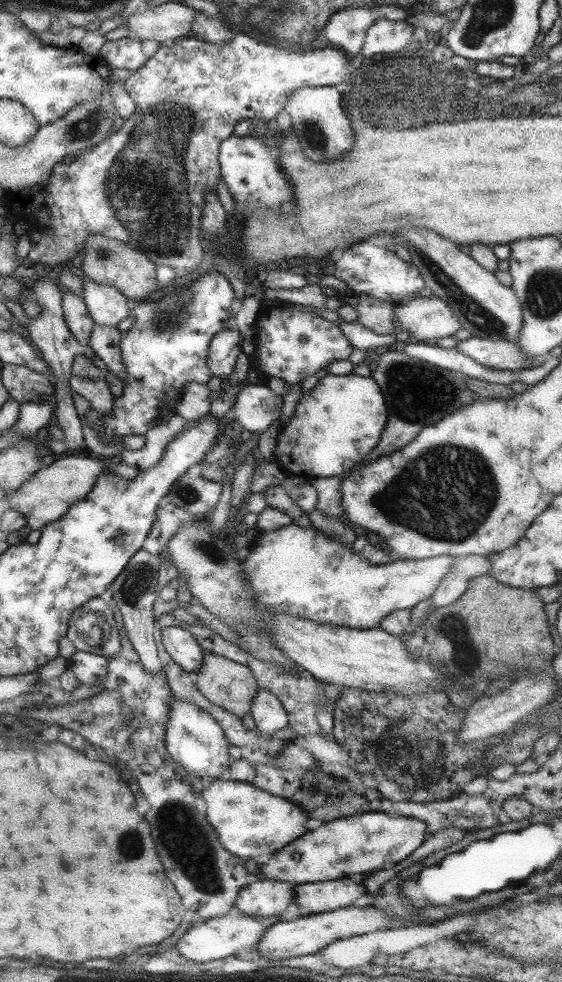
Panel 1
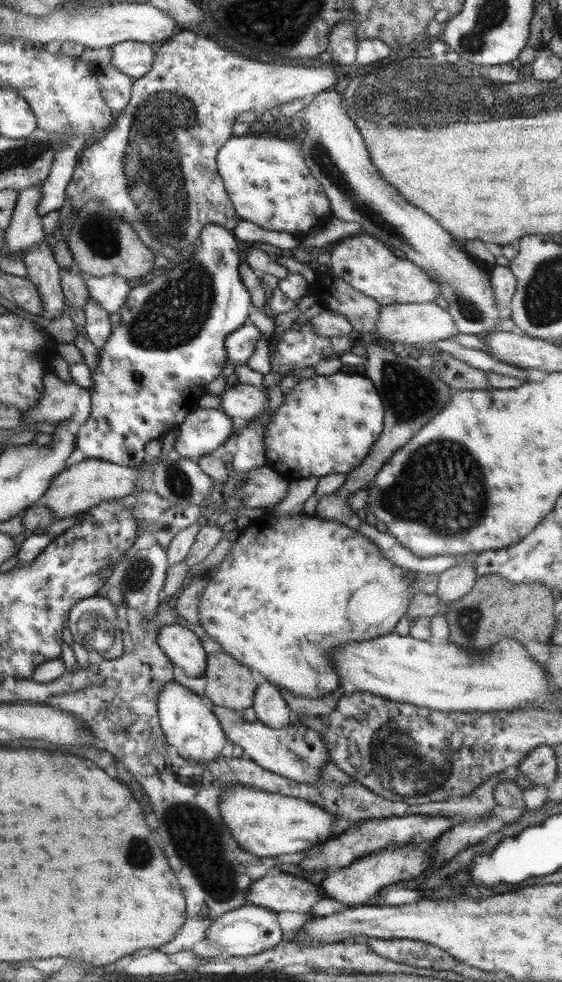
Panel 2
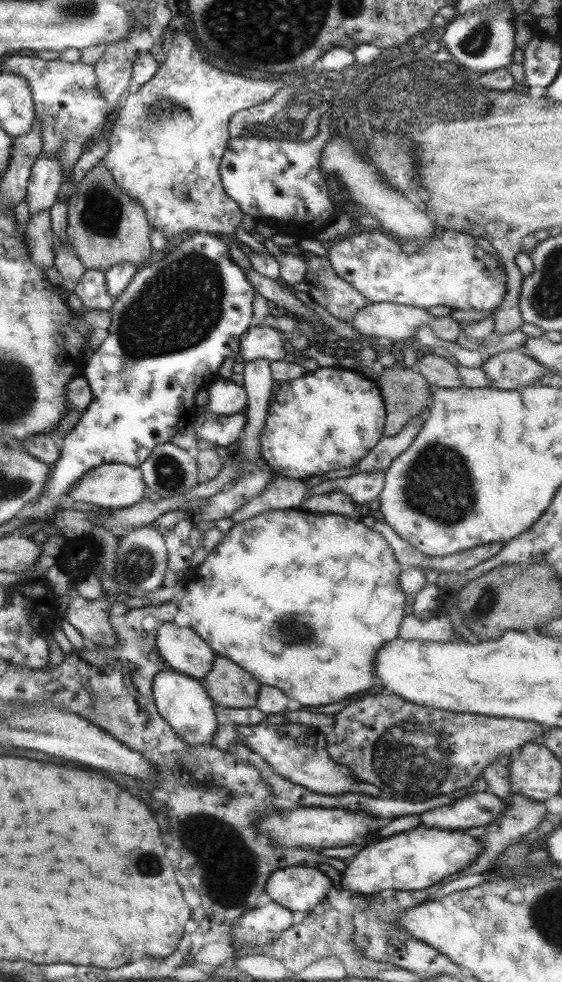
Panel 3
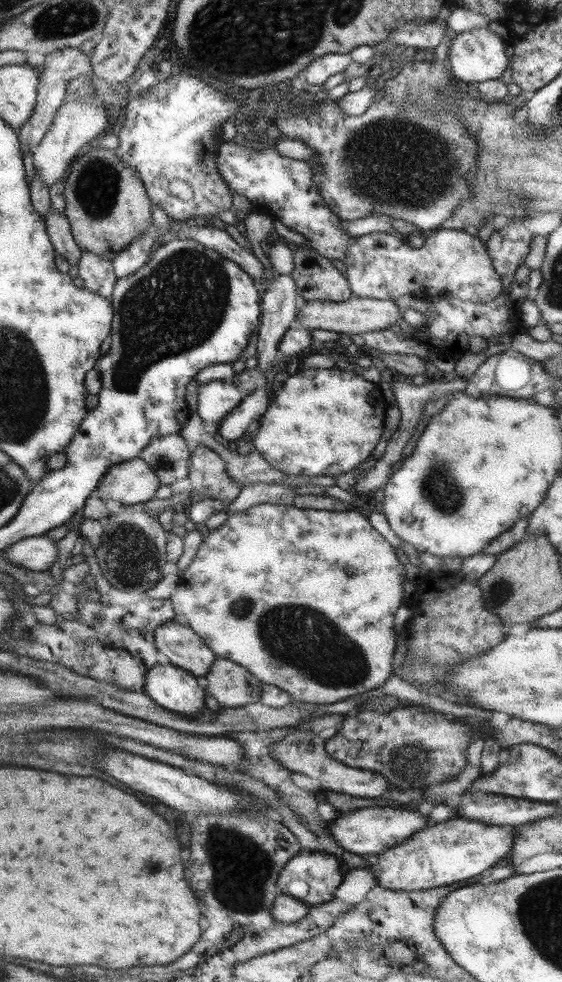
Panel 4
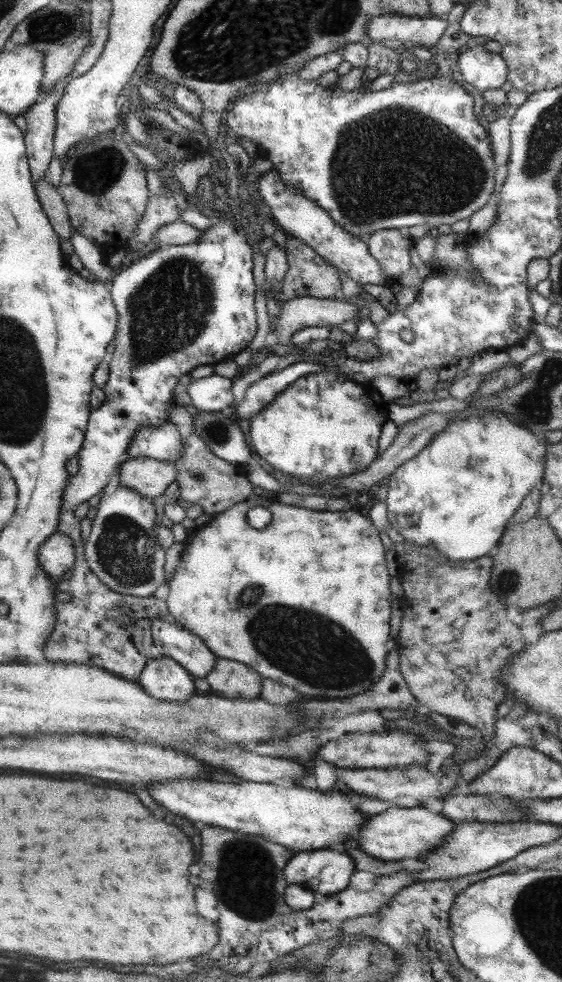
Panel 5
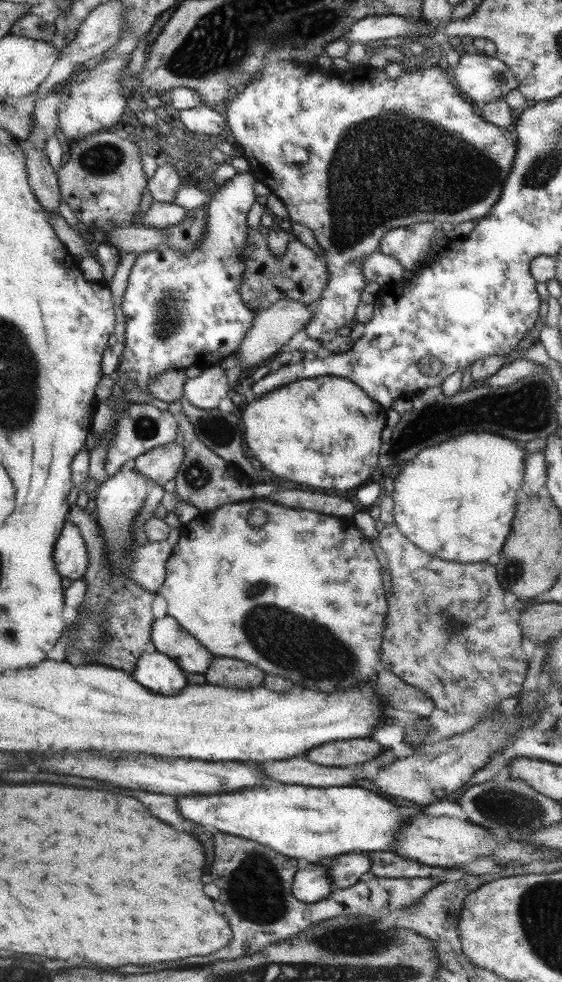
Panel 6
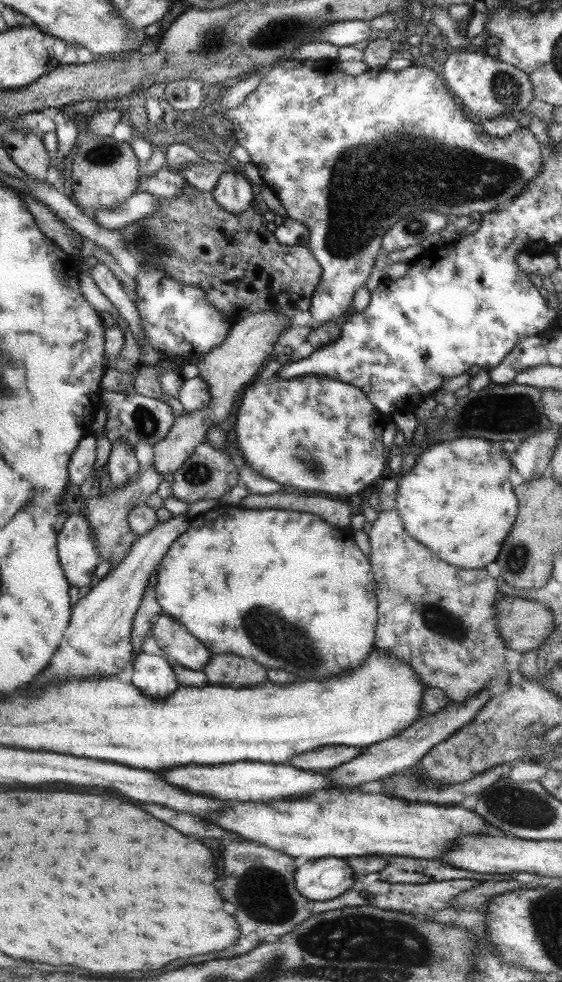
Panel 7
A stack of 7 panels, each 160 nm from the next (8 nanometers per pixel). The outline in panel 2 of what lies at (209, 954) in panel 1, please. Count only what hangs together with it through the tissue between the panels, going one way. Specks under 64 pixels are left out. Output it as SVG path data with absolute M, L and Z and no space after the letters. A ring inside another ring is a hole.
M250 903L221 914L221 916L213 920L204 932L204 940L208 940L208 944L214 946L214 948L224 950L228 956L259 954L275 946L280 941L280 938L281 929L277 914Z

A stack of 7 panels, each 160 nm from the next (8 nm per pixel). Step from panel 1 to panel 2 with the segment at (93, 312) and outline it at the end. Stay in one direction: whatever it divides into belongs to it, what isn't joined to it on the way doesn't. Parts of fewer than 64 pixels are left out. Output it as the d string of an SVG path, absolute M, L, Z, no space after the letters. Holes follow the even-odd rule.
M78 271L78 275L83 279L91 301L97 303L108 315L118 312L132 288L127 280L115 274L97 278Z

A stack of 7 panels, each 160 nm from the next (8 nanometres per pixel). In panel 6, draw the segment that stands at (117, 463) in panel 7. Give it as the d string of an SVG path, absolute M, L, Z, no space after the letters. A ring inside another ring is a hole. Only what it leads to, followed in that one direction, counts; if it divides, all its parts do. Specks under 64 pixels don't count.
M130 464L126 465L128 467L120 467L113 476L108 477L97 487L96 497L93 499L96 510L93 513L100 530L100 537L104 542L104 558L108 571L126 576L139 588L155 594L164 581L167 559L178 541L180 528L171 527L168 537L159 542L148 541L140 545L134 543L132 525L136 524L136 516L147 498L150 483Z

